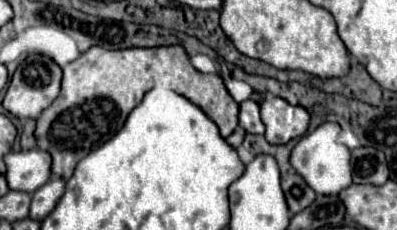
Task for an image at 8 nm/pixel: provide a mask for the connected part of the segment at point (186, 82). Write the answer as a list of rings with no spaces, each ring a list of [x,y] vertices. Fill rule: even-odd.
[[[181,45],[169,47],[155,47],[155,49],[117,49],[109,51],[103,47],[91,47],[89,51],[81,53],[77,61],[71,61],[63,67],[63,81],[61,93],[41,113],[37,119],[35,139],[41,151],[47,151],[53,159],[51,171],[65,181],[73,175],[75,165],[93,149],[101,147],[109,141],[121,125],[125,125],[129,113],[139,105],[139,95],[145,95],[157,81],[171,83],[179,95],[187,97],[191,103],[203,109],[203,113],[219,127],[221,137],[229,137],[237,127],[239,105],[229,95],[223,79],[219,75],[203,75],[199,73],[185,49]],[[155,51],[167,51],[157,59]]]

